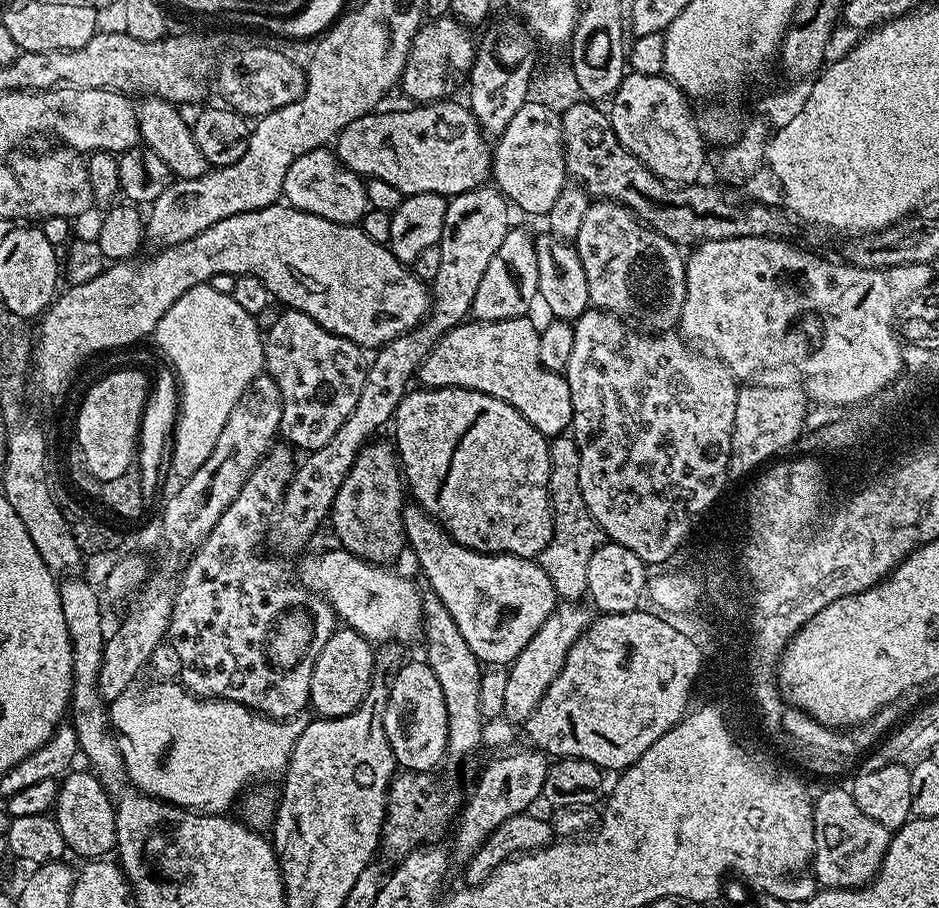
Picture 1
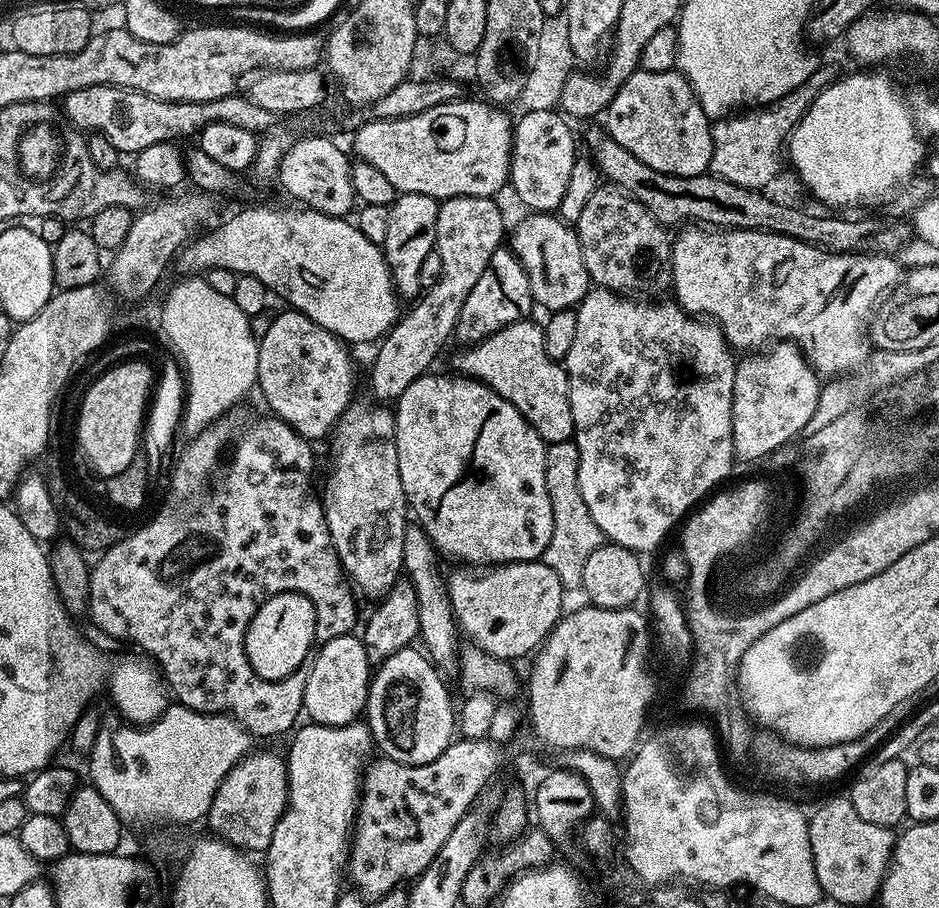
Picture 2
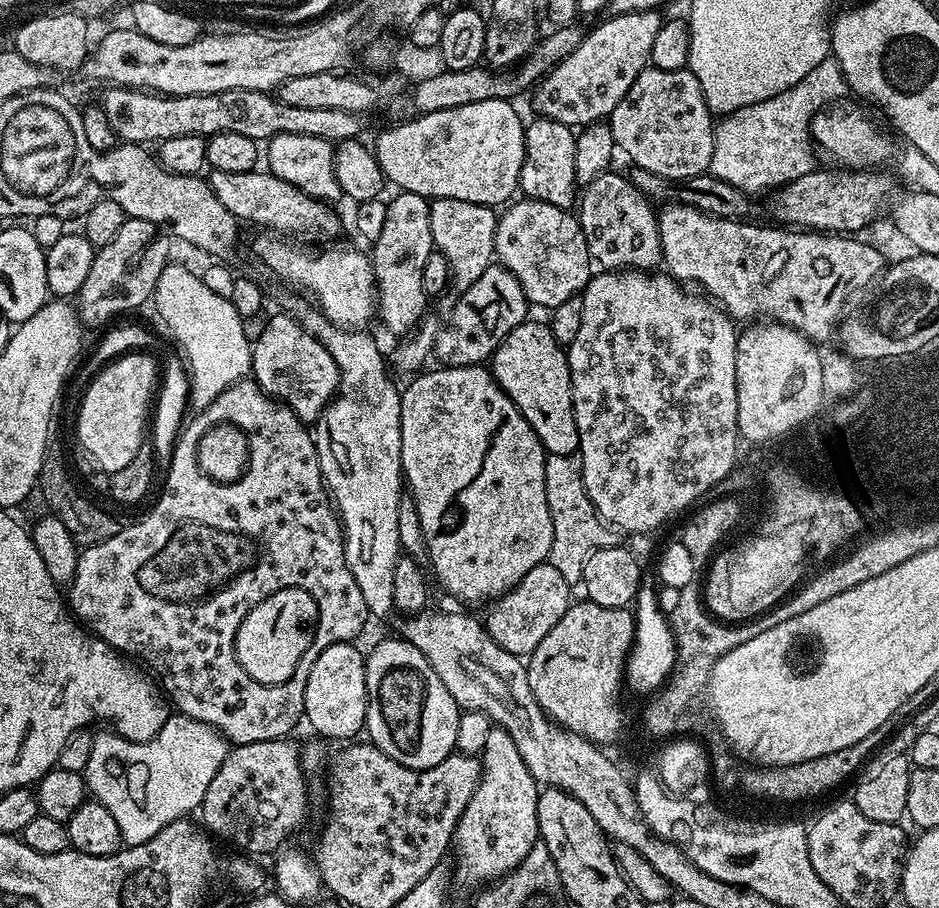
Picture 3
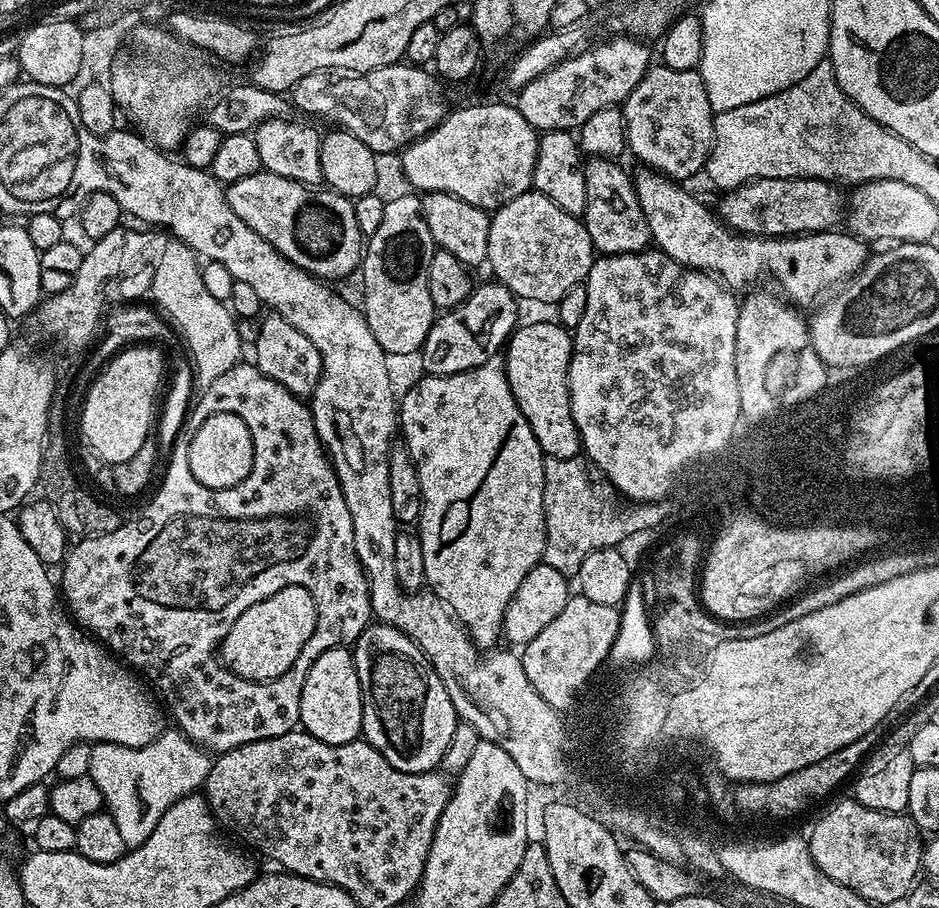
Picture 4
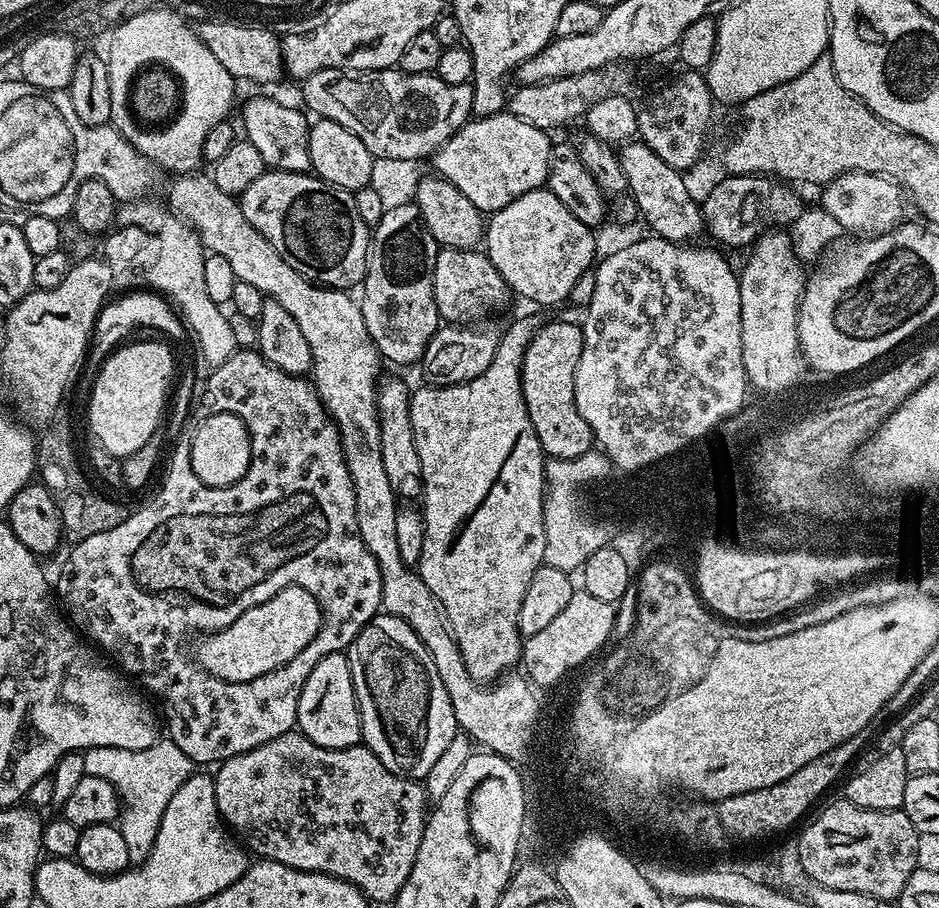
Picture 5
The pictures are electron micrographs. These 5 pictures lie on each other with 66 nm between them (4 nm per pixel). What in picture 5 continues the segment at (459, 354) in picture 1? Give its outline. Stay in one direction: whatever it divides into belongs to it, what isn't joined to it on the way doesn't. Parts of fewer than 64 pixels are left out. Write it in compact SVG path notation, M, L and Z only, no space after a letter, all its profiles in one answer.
M568 320L541 323L522 358L522 394L545 457L578 458L578 454L586 454L594 444L590 426L586 418L578 414L574 402L574 374L583 341L584 329L579 323L571 324Z

